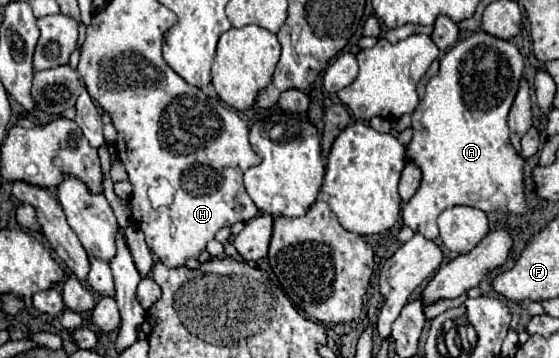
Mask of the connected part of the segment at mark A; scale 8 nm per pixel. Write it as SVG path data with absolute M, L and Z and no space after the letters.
M476 31L470 37L458 41L440 61L440 71L426 85L426 95L418 109L412 113L412 141L406 147L406 159L422 169L422 185L416 195L404 205L404 225L414 233L422 233L426 239L438 237L436 217L446 207L470 205L486 213L499 211L520 215L524 205L524 159L514 151L508 137L508 111L518 93L518 85L524 73L524 59L512 41L498 39L486 31Z

